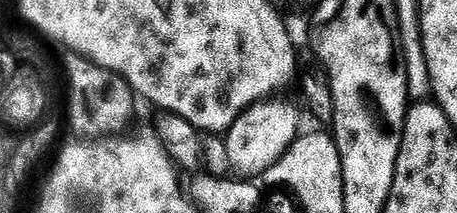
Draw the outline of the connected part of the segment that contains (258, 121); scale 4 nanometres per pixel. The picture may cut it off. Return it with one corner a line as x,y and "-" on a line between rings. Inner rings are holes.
263,101
252,104
248,110
238,116
230,130
225,132
224,159
225,162
230,162
235,176
261,177
269,167
276,165
276,161
280,161
280,157
285,151
293,148
294,140
300,134
298,111
290,103
274,102

